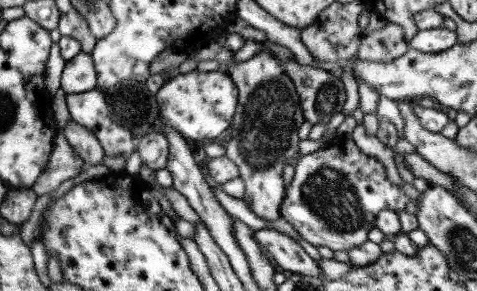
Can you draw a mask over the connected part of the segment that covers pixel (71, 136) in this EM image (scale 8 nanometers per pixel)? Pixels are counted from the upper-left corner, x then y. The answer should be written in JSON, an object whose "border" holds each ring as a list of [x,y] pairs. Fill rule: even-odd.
{"border":[[[71,119],[69,125],[64,127],[62,132],[67,142],[78,153],[78,157],[84,159],[87,166],[104,163],[104,148],[90,129],[82,127]]]}

